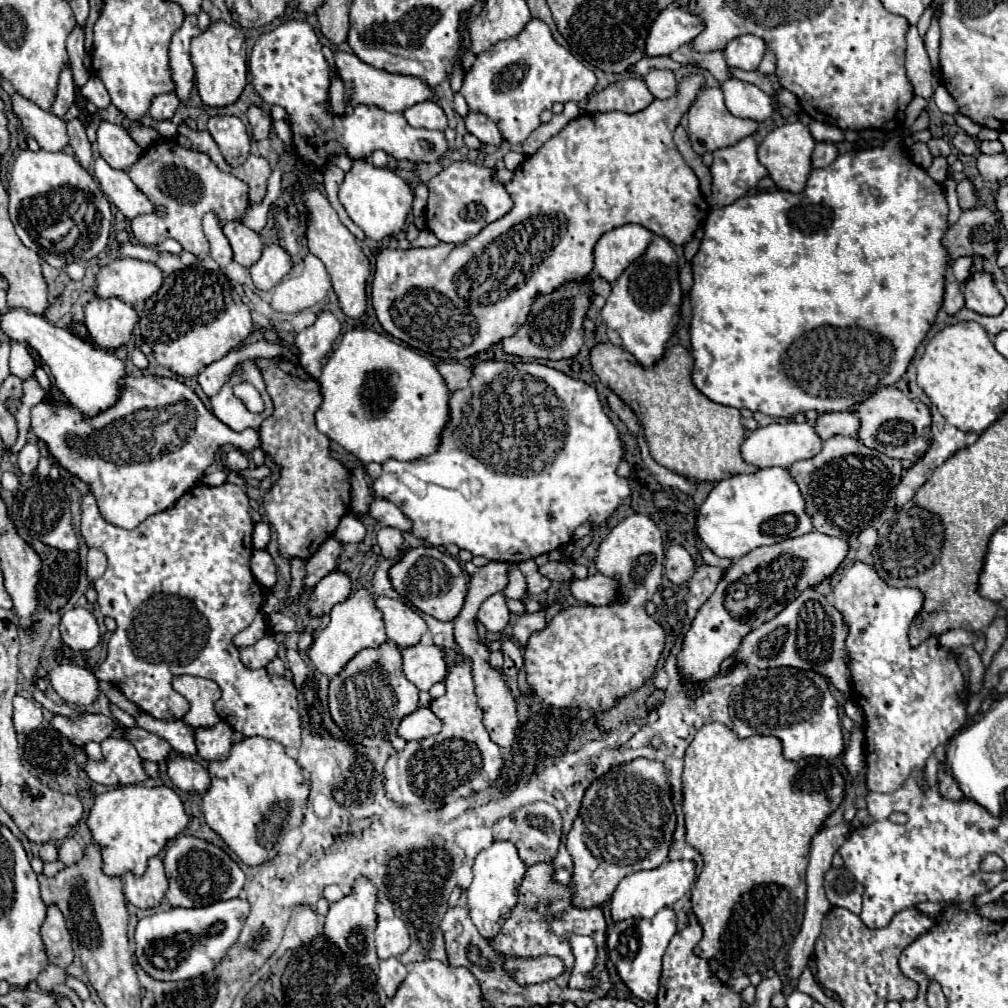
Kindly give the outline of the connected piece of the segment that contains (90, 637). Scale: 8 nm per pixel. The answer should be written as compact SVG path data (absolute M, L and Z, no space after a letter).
M73 607L67 613L63 613L59 631L61 631L61 643L75 653L87 653L99 643L97 621L93 613L81 607Z

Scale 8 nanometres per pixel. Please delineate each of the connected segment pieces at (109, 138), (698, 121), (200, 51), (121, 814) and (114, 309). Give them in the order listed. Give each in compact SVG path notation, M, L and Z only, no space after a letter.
M101 121L97 131L97 143L101 157L119 171L129 171L131 165L139 161L143 149L133 141L133 137L121 125Z
M705 87L701 91L701 95L693 101L693 105L687 111L687 129L689 129L689 139L691 145L695 147L695 151L699 155L703 155L705 151L715 151L719 147L731 147L737 141L741 141L743 137L749 137L751 133L755 133L757 129L757 121L751 119L737 119L733 117L725 103L723 103L723 93L719 87Z
M217 21L207 31L203 31L199 37L195 37L191 43L191 61L195 67L197 91L199 91L201 101L209 107L227 107L235 103L247 85L245 49L241 49L239 53L233 53L229 49L229 41L237 35L239 35L237 27L227 25L225 21Z
M125 785L105 791L95 797L87 815L87 829L93 845L101 849L103 873L123 877L125 873L143 875L147 861L163 851L163 847L175 839L189 819L183 811L183 803L169 787L143 787Z
M93 299L85 305L85 325L89 329L89 335L93 339L93 343L101 349L119 349L123 345L129 343L131 339L131 331L135 327L135 323L139 321L137 311L131 305L121 303L119 299Z

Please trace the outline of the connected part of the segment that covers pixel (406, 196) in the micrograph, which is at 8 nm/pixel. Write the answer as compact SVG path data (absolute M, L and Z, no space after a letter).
M357 159L351 169L345 173L343 183L339 185L339 201L345 207L351 221L365 231L369 239L381 241L383 237L397 235L407 221L411 211L413 193L409 185L391 169L375 167L365 159Z

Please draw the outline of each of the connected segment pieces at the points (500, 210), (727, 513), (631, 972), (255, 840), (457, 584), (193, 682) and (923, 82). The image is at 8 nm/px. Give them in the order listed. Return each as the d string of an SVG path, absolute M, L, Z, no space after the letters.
M451 163L441 173L431 177L425 185L429 189L429 201L425 207L427 229L445 243L463 243L475 237L485 225L497 221L513 207L513 201L507 195L505 187L495 179L495 169L481 163Z
M767 467L751 475L733 475L719 481L699 507L695 527L701 543L727 559L739 559L761 545L775 545L787 535L799 537L813 531L801 491L783 467Z
M673 909L659 911L653 919L627 919L621 923L613 923L607 931L607 957L611 965L615 965L617 975L629 987L629 991L643 999L655 1001L661 977L661 957L671 937L677 933L677 917Z
M249 737L231 747L225 761L209 763L211 787L203 795L207 825L249 867L263 865L277 855L279 837L303 819L309 783L299 765L285 755L285 747L271 739Z
M421 545L403 553L403 557L391 565L389 581L401 597L413 603L419 611L439 621L453 621L463 609L463 601L467 595L467 577L459 561L437 547Z
M179 675L173 679L173 689L181 693L191 709L185 715L185 723L189 723L195 729L203 727L215 727L221 719L213 711L215 701L221 697L221 689L217 683L201 677L189 677L189 675Z
M911 27L907 33L907 53L905 53L905 69L907 77L913 83L915 95L931 99L933 95L933 75L931 75L931 61L927 57L924 42L917 27Z

